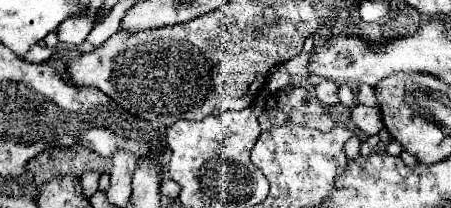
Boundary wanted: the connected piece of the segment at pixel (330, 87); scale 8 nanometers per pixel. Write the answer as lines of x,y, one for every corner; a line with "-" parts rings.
325,80
320,85
316,85
316,93
324,105
338,103
338,85
332,81

